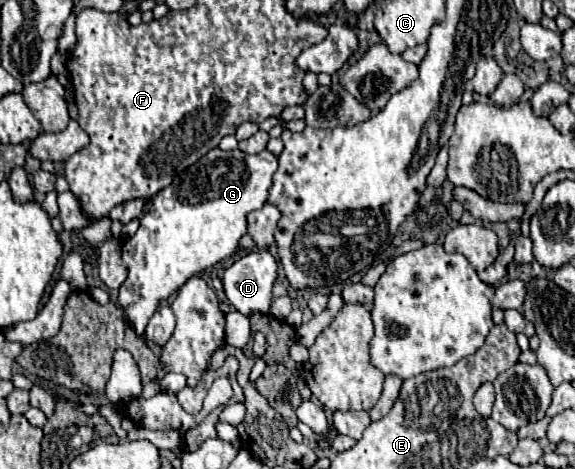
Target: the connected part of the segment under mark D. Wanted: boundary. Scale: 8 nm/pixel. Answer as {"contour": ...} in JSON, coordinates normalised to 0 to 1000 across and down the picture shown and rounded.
{"contour":[[[468,533],[433,537],[430,546],[416,550],[402,571],[395,571],[388,584],[388,614],[391,614],[395,644],[423,674],[468,670],[471,648],[478,640],[475,631],[478,597],[482,597],[482,554],[471,546],[471,537]]]}

